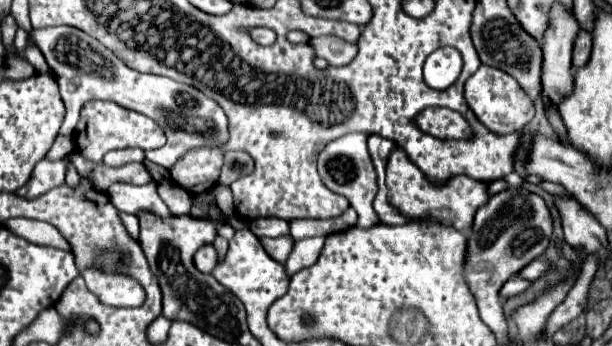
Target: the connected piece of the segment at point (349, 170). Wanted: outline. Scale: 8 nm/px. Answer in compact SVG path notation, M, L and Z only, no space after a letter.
M348 133L344 137L328 143L318 157L318 173L320 173L322 181L330 187L330 191L334 191L334 193L342 191L342 195L350 201L350 205L358 213L358 227L378 225L378 217L372 209L372 201L376 197L378 185L376 185L376 171L374 171L370 153L368 153L366 139L368 139L368 135L364 135L364 133Z

